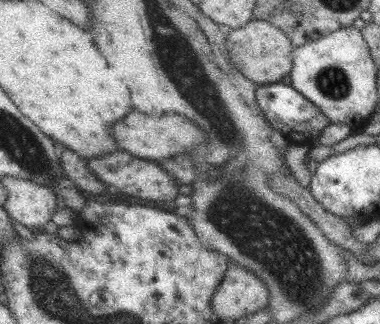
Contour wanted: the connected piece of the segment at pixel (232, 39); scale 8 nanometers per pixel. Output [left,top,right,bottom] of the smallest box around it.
[226,19,294,84]

